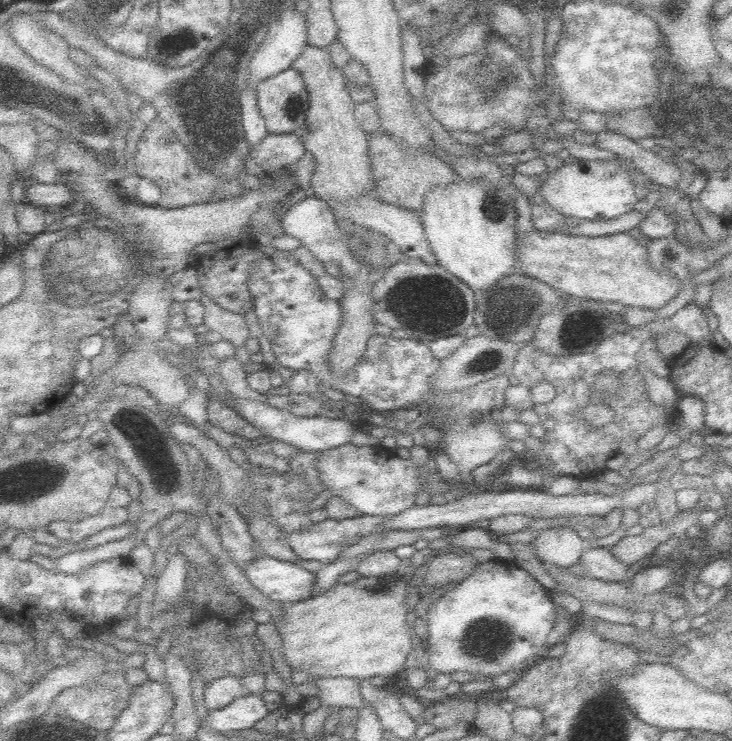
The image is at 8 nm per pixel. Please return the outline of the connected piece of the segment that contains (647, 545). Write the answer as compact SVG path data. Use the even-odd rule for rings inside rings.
M692 509L681 514L670 524L659 522L654 526L643 528L640 534L622 537L611 549L611 553L621 563L628 566L644 561L645 557L654 555L654 550L672 537L683 538L690 526L698 523L701 510Z

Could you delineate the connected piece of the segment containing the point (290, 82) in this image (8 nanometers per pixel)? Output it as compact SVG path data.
M291 66L268 77L256 87L257 105L264 117L267 129L272 134L288 134L305 123L309 105L309 94L303 76Z

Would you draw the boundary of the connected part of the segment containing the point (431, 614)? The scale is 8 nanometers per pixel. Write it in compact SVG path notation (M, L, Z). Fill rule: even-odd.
M498 558L492 559L492 562L486 562L486 564L480 564L478 568L470 568L468 573L459 579L459 583L453 590L445 592L444 596L441 596L436 603L429 605L427 609L427 630L429 632L428 648L422 650L421 654L424 658L424 664L427 667L435 670L438 674L450 675L456 672L466 672L470 674L485 675L488 678L497 678L502 680L504 676L518 676L518 674L523 673L524 670L532 666L538 659L546 654L547 647L546 642L548 634L556 622L556 604L552 602L550 597L550 591L543 587L543 585L536 581L530 573L514 564L508 562L498 562Z

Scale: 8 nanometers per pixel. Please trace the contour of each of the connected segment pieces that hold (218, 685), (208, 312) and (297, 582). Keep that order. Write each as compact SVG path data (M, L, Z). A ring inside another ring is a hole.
M228 676L218 678L218 680L214 680L214 682L205 687L205 694L202 696L201 701L209 712L214 712L225 708L236 698L245 696L247 692L240 678Z
M200 292L199 296L205 309L203 324L208 326L210 331L220 333L224 340L232 342L236 348L244 347L246 340L254 333L249 331L245 316L224 310L203 292Z
M262 554L249 562L243 571L248 580L268 599L277 603L293 603L311 596L317 583L317 574L300 567L299 562L288 562Z

